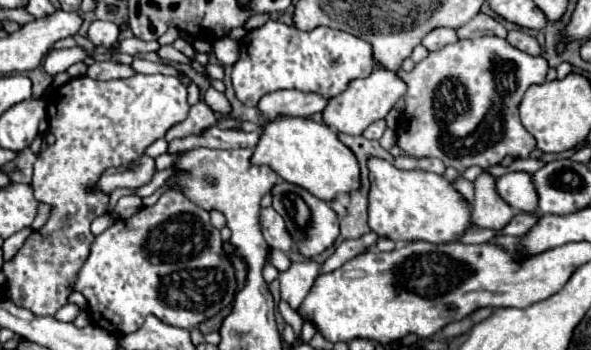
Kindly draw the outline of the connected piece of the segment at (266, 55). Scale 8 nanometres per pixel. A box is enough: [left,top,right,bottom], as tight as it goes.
[232,19,372,107]

